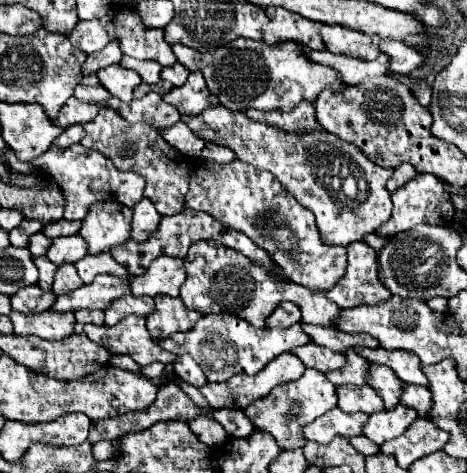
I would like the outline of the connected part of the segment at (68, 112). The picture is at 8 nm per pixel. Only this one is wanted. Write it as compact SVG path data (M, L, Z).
M71 97L59 111L57 119L53 121L55 125L59 127L69 127L69 125L75 125L75 123L87 123L87 121L93 121L93 117L97 117L99 109L107 107L109 103L105 105L89 105L85 101L77 101L75 97Z

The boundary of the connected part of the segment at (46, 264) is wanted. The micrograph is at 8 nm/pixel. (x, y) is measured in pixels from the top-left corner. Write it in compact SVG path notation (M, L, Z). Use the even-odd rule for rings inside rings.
M33 257L33 263L35 263L37 269L39 269L39 281L37 281L37 285L39 285L41 289L45 289L45 291L51 291L57 265L53 265L47 257Z

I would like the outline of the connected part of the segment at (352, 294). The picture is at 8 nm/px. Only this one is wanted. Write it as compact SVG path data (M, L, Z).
M355 241L347 245L347 257L345 275L327 291L329 301L337 303L341 309L385 303L391 293L377 277L377 251L363 241Z

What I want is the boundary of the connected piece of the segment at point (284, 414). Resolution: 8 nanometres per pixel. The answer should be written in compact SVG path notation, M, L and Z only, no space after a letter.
M305 369L305 373L299 379L277 385L269 393L269 397L253 401L253 405L249 405L243 411L253 421L253 425L257 429L271 433L281 449L299 449L299 447L303 447L307 443L301 429L307 423L321 417L325 411L333 409L335 405L337 405L335 385L323 373L317 373L317 369Z

